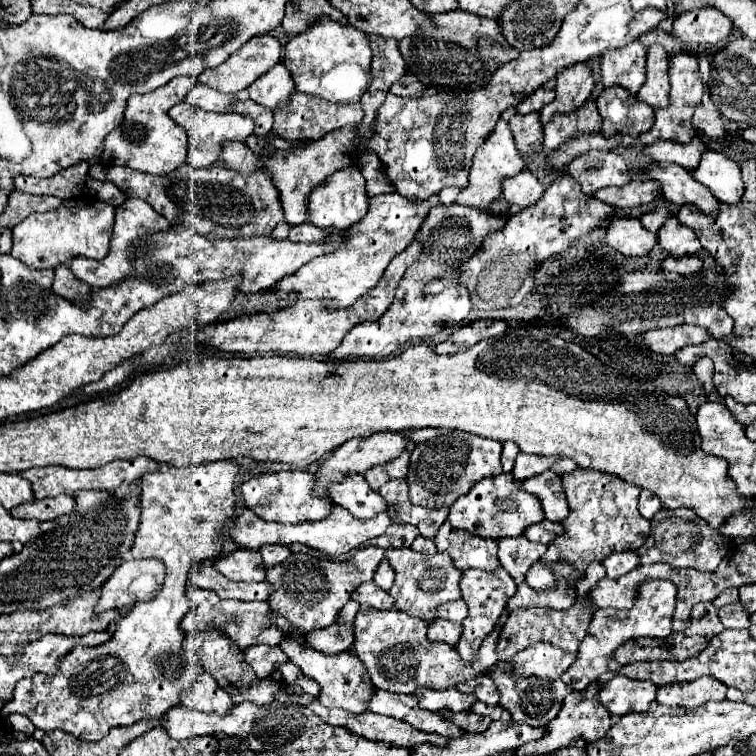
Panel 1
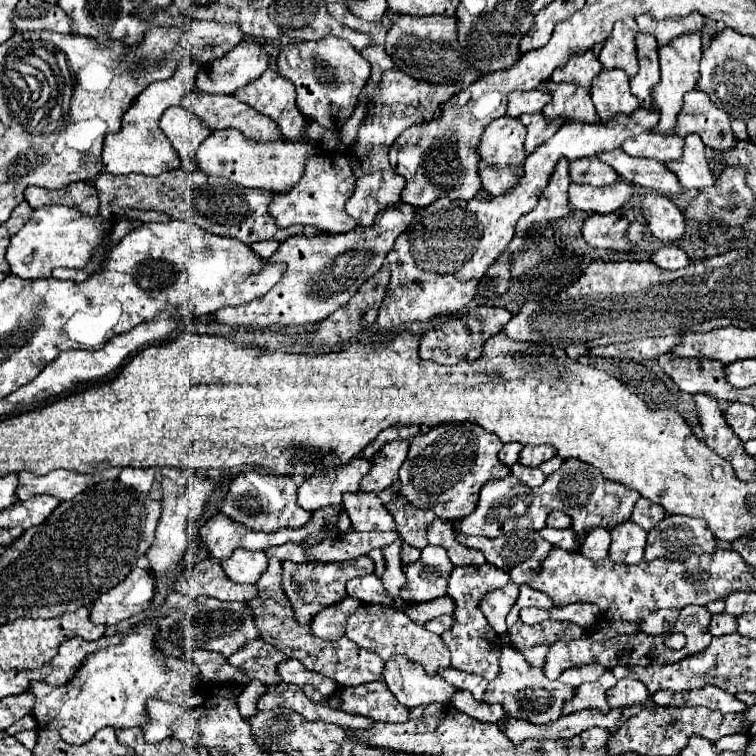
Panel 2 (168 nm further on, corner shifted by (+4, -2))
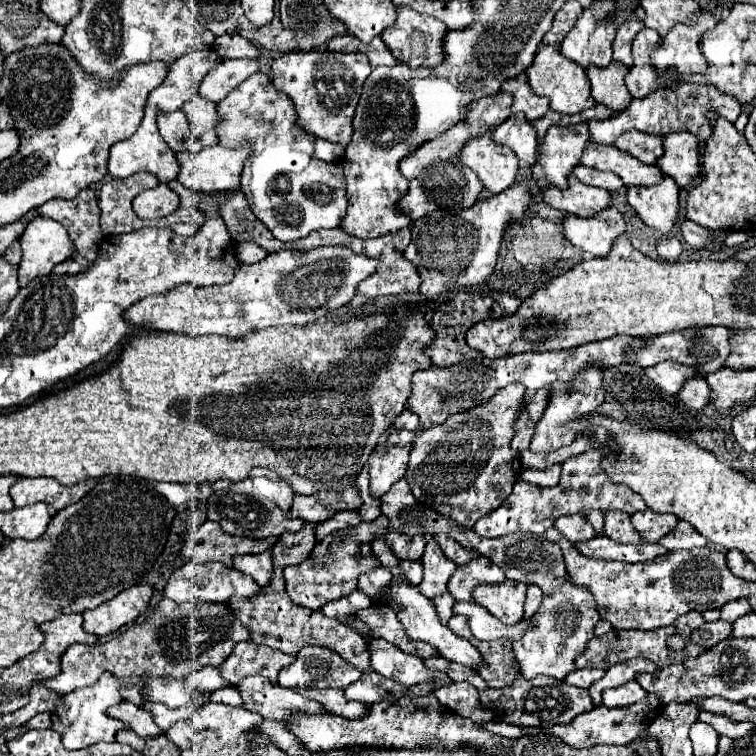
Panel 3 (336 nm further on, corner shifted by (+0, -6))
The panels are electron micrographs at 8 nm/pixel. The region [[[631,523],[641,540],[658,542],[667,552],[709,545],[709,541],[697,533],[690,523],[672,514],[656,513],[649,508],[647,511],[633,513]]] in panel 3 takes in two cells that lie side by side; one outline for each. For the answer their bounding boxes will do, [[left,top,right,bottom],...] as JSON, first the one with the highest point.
[[631,511,678,543],[657,520,709,552]]

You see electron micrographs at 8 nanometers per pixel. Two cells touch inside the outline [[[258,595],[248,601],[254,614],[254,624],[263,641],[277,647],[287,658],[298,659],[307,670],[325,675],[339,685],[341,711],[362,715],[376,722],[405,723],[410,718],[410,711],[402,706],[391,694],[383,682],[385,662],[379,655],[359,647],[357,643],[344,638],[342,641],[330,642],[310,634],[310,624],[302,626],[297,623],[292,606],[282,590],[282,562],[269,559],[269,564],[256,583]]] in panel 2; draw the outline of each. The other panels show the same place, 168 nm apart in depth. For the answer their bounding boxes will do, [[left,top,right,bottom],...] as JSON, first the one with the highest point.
[[248,559,385,687],[338,677,410,723]]

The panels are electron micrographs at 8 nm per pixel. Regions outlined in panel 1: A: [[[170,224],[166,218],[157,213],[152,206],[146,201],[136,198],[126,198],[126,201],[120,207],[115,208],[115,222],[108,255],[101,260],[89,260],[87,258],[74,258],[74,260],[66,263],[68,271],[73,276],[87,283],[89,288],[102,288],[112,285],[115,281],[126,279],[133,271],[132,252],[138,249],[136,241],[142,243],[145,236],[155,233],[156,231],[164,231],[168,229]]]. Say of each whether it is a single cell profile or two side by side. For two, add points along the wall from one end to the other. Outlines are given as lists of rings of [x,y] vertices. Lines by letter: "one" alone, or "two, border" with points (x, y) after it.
A: one

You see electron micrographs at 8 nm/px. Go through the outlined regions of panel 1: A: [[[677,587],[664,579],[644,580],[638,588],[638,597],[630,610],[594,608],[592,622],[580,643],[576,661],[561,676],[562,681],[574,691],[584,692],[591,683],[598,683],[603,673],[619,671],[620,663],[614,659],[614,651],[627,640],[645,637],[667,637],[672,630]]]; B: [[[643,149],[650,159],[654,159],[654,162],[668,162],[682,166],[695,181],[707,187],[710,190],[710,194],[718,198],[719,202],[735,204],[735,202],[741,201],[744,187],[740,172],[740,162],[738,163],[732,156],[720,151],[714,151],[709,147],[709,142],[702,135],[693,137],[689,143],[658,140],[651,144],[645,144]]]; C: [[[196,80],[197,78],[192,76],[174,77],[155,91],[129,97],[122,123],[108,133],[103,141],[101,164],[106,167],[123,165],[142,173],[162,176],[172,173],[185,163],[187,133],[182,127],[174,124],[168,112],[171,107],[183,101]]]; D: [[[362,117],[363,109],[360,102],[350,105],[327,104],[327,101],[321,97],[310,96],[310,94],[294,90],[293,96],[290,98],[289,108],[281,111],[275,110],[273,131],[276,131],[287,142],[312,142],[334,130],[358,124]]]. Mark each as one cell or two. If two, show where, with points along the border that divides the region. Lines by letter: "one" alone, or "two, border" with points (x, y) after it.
A: one
B: two, border (709, 147), (701, 153), (697, 164), (689, 172)
C: one
D: one

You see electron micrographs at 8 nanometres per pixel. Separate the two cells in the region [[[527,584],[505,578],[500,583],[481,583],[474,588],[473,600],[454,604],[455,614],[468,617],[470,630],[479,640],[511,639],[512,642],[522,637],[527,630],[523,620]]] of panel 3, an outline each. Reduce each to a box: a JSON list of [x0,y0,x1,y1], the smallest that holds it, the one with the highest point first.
[[472,578,527,625],[453,600,527,642]]

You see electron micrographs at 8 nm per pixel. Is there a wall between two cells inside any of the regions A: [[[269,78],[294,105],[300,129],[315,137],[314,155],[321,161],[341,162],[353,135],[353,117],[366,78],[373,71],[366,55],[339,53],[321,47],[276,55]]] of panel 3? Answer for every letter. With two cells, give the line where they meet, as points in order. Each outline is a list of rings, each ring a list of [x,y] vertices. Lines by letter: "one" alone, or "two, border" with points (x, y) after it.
A: two, border (315, 138), (324, 138), (344, 146)

